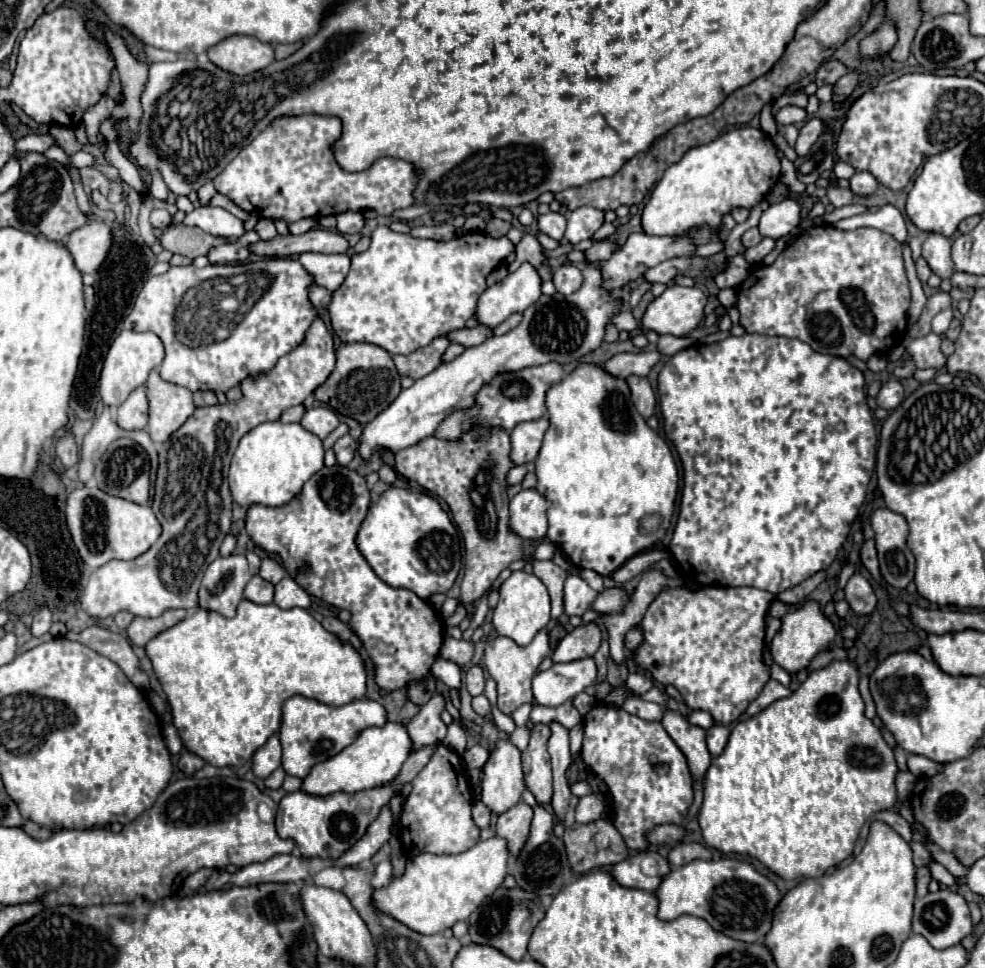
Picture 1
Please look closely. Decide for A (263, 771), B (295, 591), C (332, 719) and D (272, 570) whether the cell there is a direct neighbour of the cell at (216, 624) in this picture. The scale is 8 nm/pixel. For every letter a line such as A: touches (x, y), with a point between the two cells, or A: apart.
A: touches (261, 745)
B: touches (289, 607)
C: touches (313, 699)
D: apart

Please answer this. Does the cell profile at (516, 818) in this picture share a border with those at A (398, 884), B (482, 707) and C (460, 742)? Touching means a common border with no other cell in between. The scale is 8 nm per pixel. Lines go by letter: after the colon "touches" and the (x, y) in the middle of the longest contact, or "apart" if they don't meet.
A: touches (507, 844)
B: apart
C: apart

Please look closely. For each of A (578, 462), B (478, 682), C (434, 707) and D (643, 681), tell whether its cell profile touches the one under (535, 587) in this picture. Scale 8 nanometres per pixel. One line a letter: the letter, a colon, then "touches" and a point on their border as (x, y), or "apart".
A: apart
B: apart
C: apart
D: apart

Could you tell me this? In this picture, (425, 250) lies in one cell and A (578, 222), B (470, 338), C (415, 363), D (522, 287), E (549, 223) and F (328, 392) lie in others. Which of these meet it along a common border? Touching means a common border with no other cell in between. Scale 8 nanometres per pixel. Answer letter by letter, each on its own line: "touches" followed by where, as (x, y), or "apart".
A: apart
B: touches (454, 329)
C: touches (419, 347)
D: touches (478, 300)
E: apart
F: touches (370, 343)

